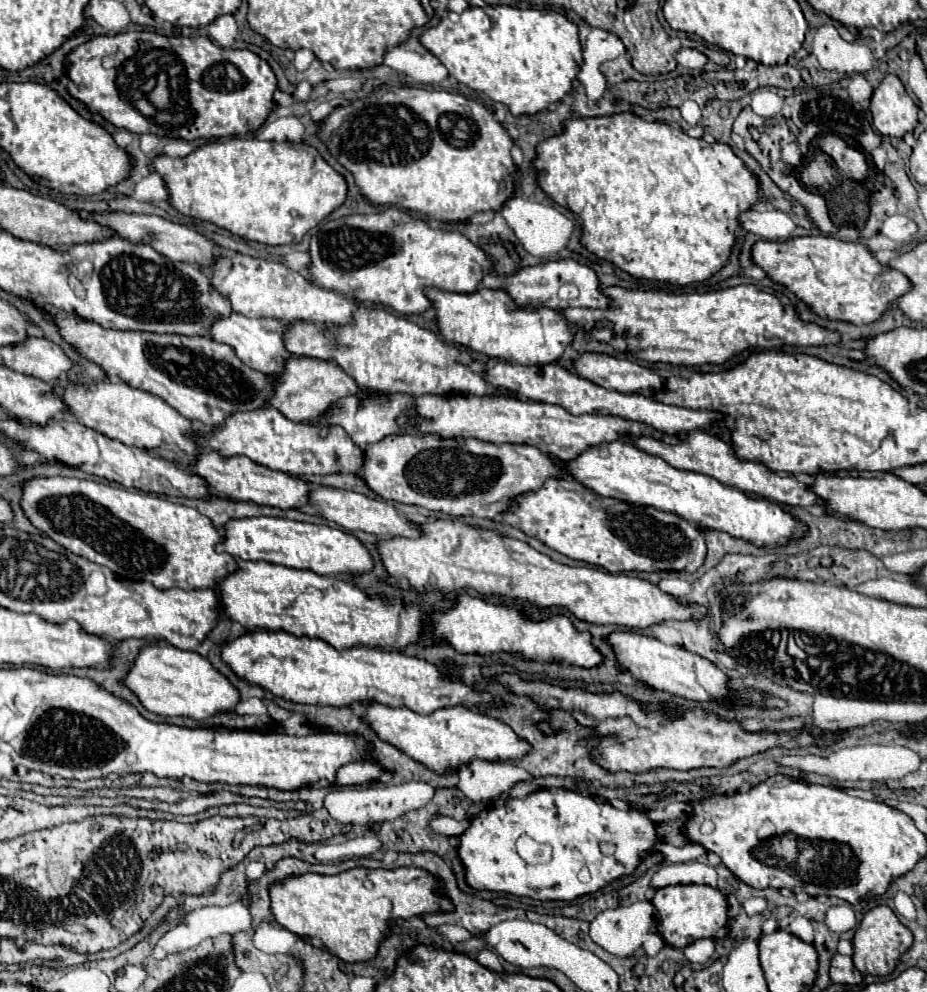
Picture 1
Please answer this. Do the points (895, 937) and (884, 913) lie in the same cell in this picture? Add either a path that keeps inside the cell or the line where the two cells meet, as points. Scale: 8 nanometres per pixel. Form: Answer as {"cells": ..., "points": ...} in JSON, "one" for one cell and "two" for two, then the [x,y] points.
{"cells":"one","points":[[884,931]]}

